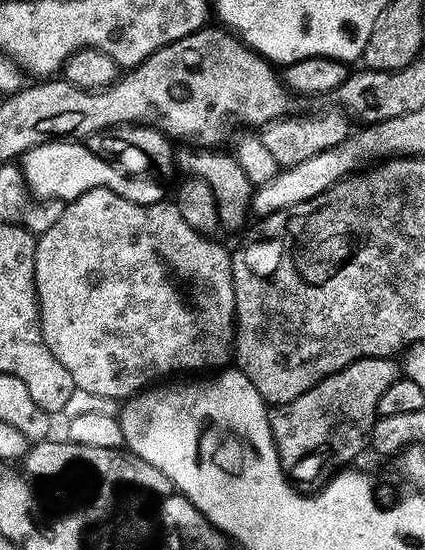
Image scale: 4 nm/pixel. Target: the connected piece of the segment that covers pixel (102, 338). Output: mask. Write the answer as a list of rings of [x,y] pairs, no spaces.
[[[94,189],[85,191],[85,195],[64,204],[61,219],[57,219],[57,223],[53,223],[49,231],[38,234],[35,242],[35,294],[39,297],[39,322],[45,347],[49,347],[49,351],[53,351],[53,356],[57,358],[57,363],[61,363],[65,371],[69,371],[76,389],[89,391],[89,395],[130,399],[136,393],[144,392],[152,383],[158,382],[155,381],[158,377],[167,377],[170,373],[191,373],[194,369],[215,371],[232,360],[235,296],[231,253],[225,246],[211,240],[215,239],[208,234],[193,231],[193,227],[185,223],[181,211],[177,211],[174,203],[167,199],[152,205],[138,205],[129,203],[129,199],[121,199],[121,195],[108,189]]]

